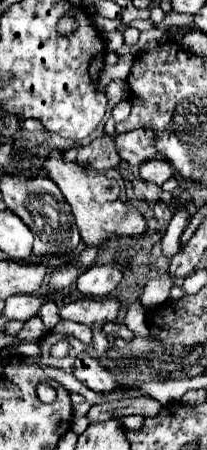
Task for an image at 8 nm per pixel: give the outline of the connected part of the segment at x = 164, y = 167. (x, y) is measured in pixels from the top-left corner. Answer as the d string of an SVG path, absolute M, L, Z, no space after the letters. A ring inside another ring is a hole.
M153 158L153 160L145 162L145 164L141 164L141 180L143 182L153 182L153 184L161 186L171 176L173 176L173 168L165 160Z

